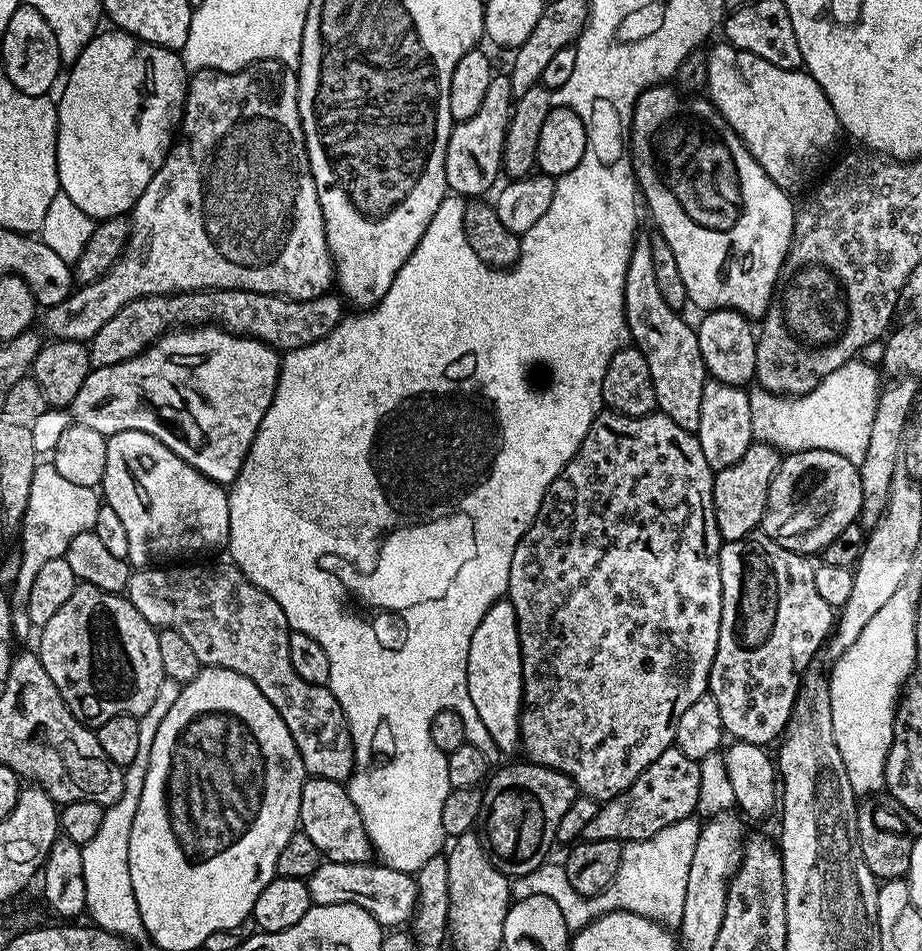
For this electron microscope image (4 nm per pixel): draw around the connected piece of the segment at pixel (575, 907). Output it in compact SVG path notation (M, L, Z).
M695 815L682 818L666 830L658 830L645 840L629 840L620 849L620 861L614 878L601 892L583 896L570 886L568 869L563 863L546 862L530 874L515 877L510 884L515 900L531 896L551 898L562 910L569 930L586 927L592 920L607 912L633 912L642 918L659 920L665 926L679 925L682 906L686 902L686 877L690 874L690 862L694 859L694 846L698 846L698 834L702 824Z

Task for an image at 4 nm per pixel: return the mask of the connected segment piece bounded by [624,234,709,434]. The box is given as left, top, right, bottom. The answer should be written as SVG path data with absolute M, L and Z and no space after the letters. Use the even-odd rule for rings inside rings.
M637 235L624 287L624 317L628 323L628 334L642 358L646 358L646 366L650 366L657 409L678 422L682 430L694 434L698 430L698 418L702 418L702 390L709 374L704 369L702 350L698 350L696 329L691 323L688 325L680 315L677 309L662 302L658 281L654 279L654 262L650 255L648 236Z

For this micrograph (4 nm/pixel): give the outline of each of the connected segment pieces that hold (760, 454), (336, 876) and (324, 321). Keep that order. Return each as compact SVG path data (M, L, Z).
M753 442L746 450L746 454L742 454L742 458L734 462L734 466L726 466L713 475L714 518L720 531L721 541L727 542L751 536L763 525L770 482L778 470L781 459L781 453L777 449Z
M322 862L306 881L313 904L357 904L373 916L385 930L396 930L407 925L418 911L416 878L411 872L394 870L383 862Z
M217 288L206 292L173 292L170 296L147 296L138 298L98 334L88 344L88 353L92 359L93 368L118 366L127 360L133 360L141 352L155 344L161 336L167 336L173 330L185 326L212 326L223 328L236 336L249 336L252 340L261 340L281 353L293 352L302 346L310 346L310 342L318 342L330 334L345 319L346 304L339 295L325 294L309 300L291 300L288 296L271 296L261 292L246 290L226 290Z

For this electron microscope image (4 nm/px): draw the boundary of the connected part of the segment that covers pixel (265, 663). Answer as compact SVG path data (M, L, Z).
M188 562L183 566L153 566L135 569L128 577L126 598L132 603L134 610L138 610L138 614L142 614L142 618L146 618L146 622L150 622L153 628L157 630L172 628L178 634L182 634L182 638L186 638L186 642L194 650L194 654L198 654L201 665L234 670L238 674L250 678L250 682L254 682L254 686L258 686L258 690L262 690L262 694L266 694L266 698L274 706L274 710L278 710L282 722L286 722L286 730L290 730L290 734L294 738L294 746L298 746L298 754L304 763L304 771L309 777L317 776L318 778L330 778L341 782L347 781L356 766L356 759L354 758L352 735L348 729L346 714L342 710L342 706L338 706L338 698L334 698L334 694L328 687L322 684L311 684L306 682L306 678L298 678L298 674L294 674L294 666L290 662L290 646L288 645L290 629L286 614L282 614L282 606L278 606L278 602L274 602L274 598L270 598L270 594L266 594L258 586L251 584L246 578L246 574L242 574L242 570L238 570L235 564L231 562L225 562L225 564L204 563L208 562Z

